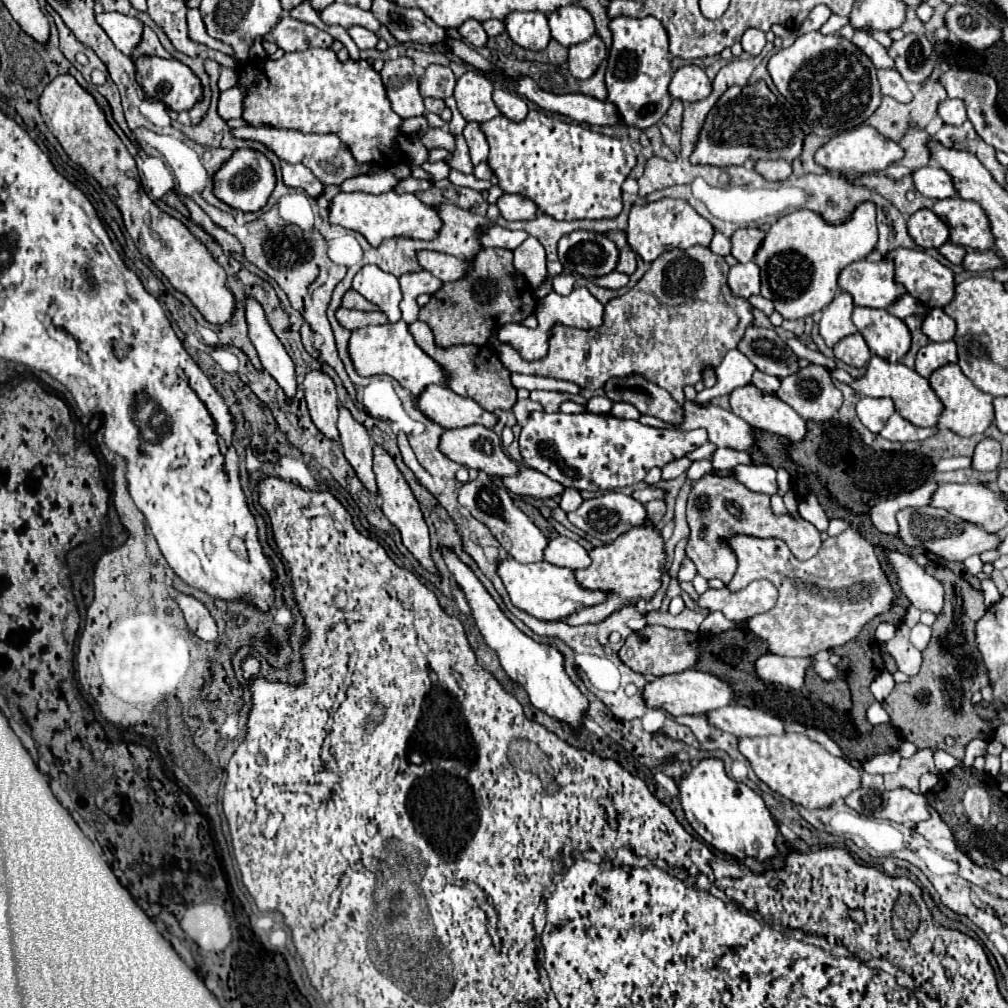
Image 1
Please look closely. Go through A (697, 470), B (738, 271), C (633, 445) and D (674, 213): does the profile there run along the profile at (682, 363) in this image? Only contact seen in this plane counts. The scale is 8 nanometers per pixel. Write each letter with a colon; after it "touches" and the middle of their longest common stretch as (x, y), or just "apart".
A: apart
B: touches (730, 288)
C: apart
D: touches (679, 249)

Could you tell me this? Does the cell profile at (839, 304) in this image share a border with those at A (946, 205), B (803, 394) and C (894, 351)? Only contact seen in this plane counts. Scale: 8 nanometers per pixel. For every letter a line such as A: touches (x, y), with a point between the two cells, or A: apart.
A: apart
B: apart
C: touches (852, 319)

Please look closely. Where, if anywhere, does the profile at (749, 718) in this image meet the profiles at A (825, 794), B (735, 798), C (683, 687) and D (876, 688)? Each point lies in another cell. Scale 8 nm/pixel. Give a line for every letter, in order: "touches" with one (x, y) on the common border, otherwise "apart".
A: touches (761, 735)
B: apart
C: touches (719, 708)
D: apart

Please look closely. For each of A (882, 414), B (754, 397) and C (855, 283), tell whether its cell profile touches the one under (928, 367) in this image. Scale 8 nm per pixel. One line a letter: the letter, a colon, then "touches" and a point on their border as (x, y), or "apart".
A: apart
B: apart
C: apart

